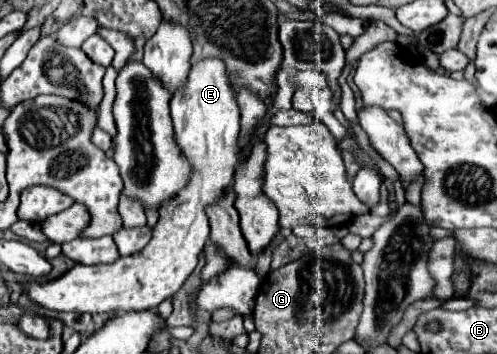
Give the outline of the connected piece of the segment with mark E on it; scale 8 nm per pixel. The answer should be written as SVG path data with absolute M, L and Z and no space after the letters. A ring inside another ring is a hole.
M205 58L195 64L191 64L187 82L181 90L173 94L173 126L175 126L175 136L177 144L181 150L185 150L189 162L193 164L193 178L189 184L165 204L165 208L160 208L157 226L153 228L153 238L151 242L137 254L119 258L113 264L99 264L99 266L85 266L85 264L75 264L71 270L61 274L55 280L49 282L23 282L21 292L29 296L39 308L45 310L55 310L55 312L129 312L129 310L151 310L157 308L165 298L173 296L181 284L187 280L187 276L193 272L197 266L197 258L209 238L209 218L205 216L205 204L213 204L219 200L225 192L225 188L233 182L235 166L239 160L239 148L237 148L237 134L239 134L239 106L235 102L235 92L231 88L229 76L227 76L227 66L221 58ZM141 270L151 270L151 276L127 276L135 274Z

